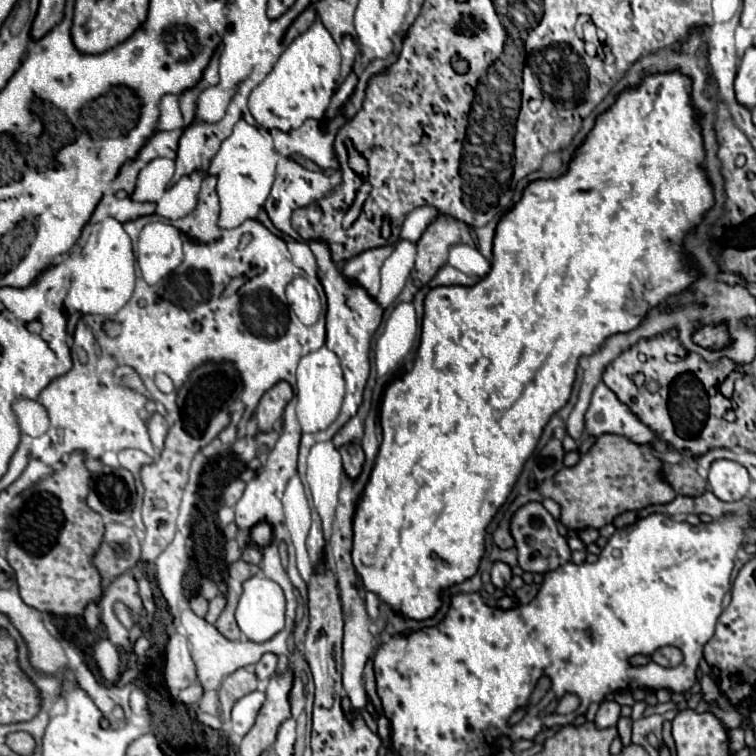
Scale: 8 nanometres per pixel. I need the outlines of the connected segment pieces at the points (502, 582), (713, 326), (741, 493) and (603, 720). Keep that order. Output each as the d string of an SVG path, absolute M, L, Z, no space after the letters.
M495 561L493 563L493 569L491 569L491 581L497 589L503 589L509 585L511 581L511 569L507 563L501 563L501 561Z
M703 323L699 325L699 329L693 331L693 343L697 343L699 347L705 347L709 351L721 351L731 347L731 335L727 329L727 323Z
M713 461L707 477L711 491L721 499L721 501L739 501L747 495L751 477L743 465L737 461Z
M603 701L597 715L595 715L595 727L597 729L607 729L607 727L615 727L619 721L619 711L621 707L613 701Z

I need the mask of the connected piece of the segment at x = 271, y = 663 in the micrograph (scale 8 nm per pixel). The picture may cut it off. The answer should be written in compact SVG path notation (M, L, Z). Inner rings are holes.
M265 653L263 657L261 657L261 661L255 665L255 673L257 673L257 677L261 679L261 681L267 681L273 673L275 673L275 669L277 669L277 655L275 653Z

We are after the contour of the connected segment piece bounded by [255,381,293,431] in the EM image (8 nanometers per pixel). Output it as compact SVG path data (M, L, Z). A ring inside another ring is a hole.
M279 381L271 391L267 391L255 411L255 417L259 421L259 429L261 431L269 431L273 429L275 421L281 419L285 405L291 401L293 397L293 389L287 381Z

